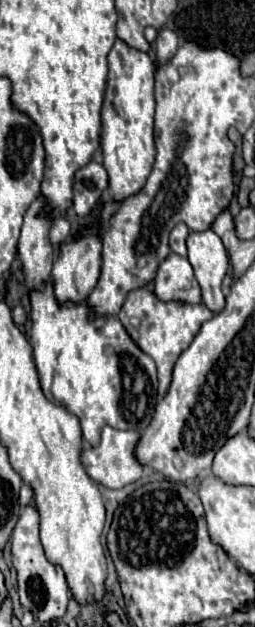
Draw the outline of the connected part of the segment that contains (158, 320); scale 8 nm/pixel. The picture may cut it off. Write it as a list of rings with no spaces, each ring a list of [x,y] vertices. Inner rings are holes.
[[[139,288],[127,294],[127,300],[117,314],[119,322],[123,322],[123,328],[127,334],[131,334],[131,340],[149,354],[159,370],[159,396],[169,390],[171,384],[171,370],[183,350],[191,344],[191,338],[199,332],[199,326],[207,322],[207,318],[213,318],[213,312],[205,304],[183,304],[183,302],[161,302],[151,290]]]

